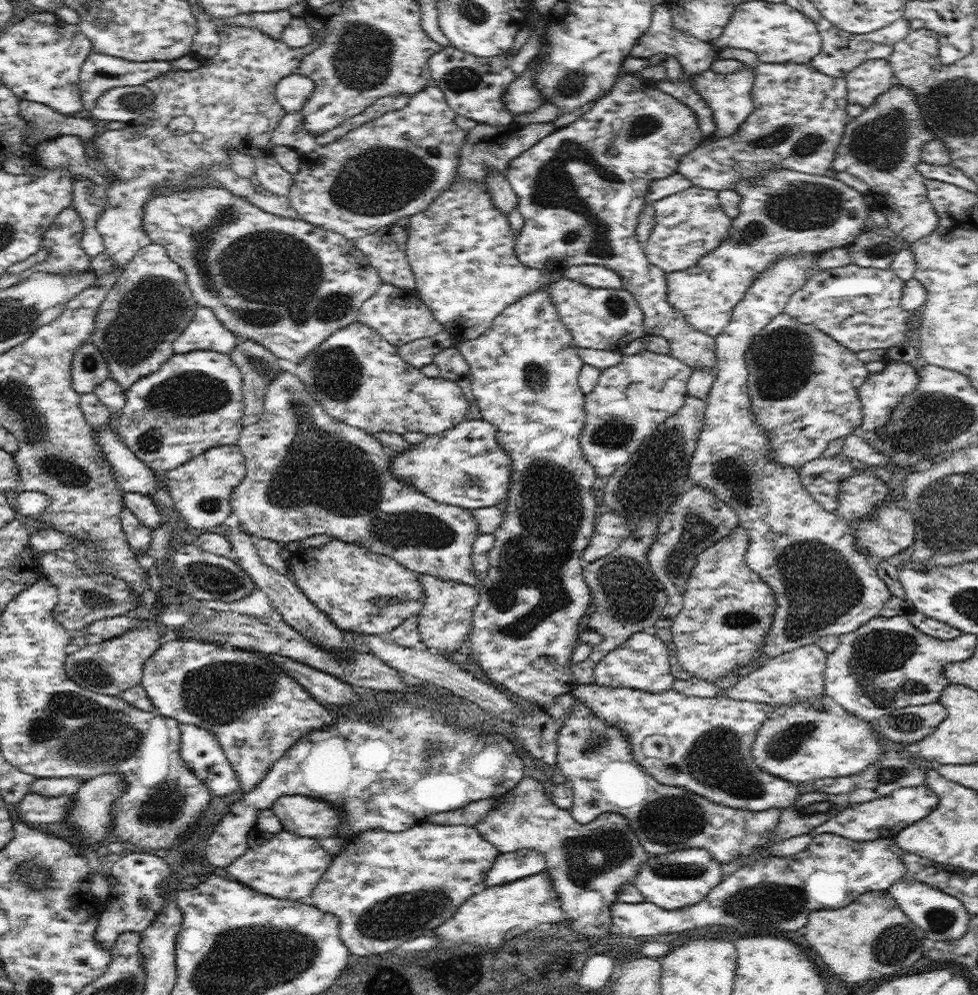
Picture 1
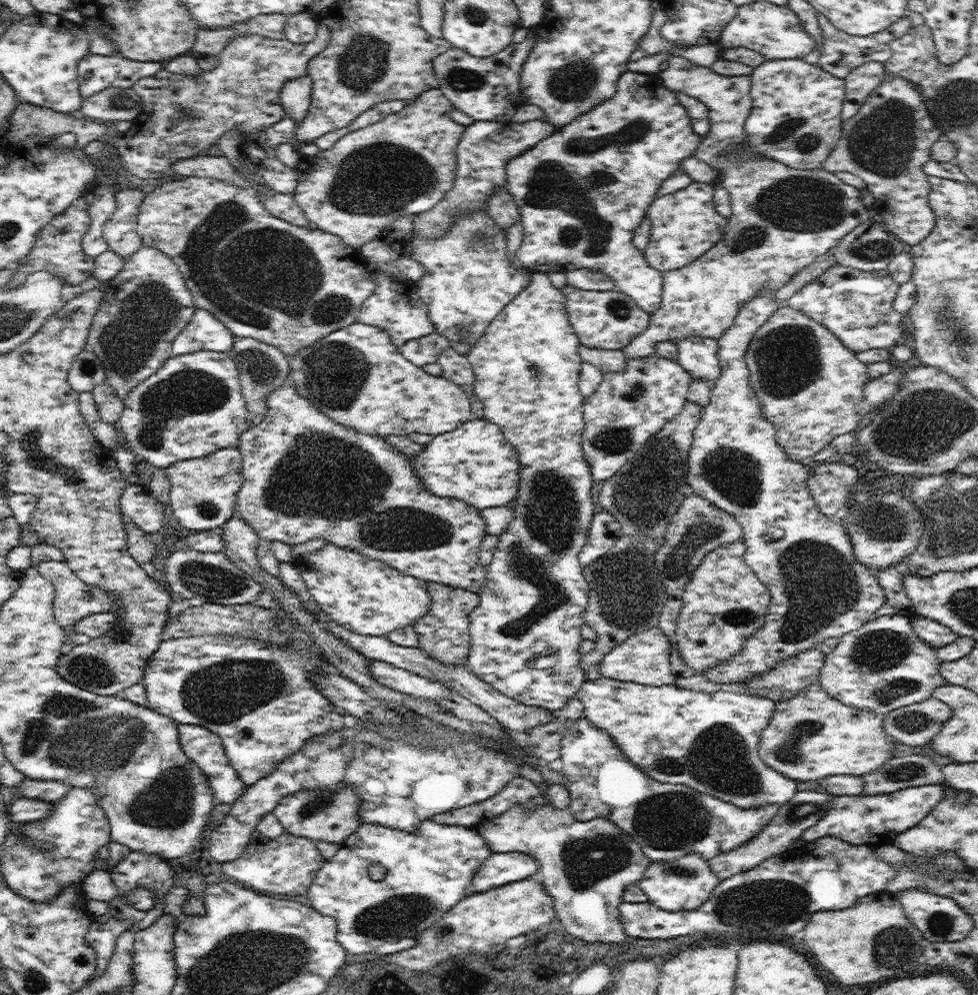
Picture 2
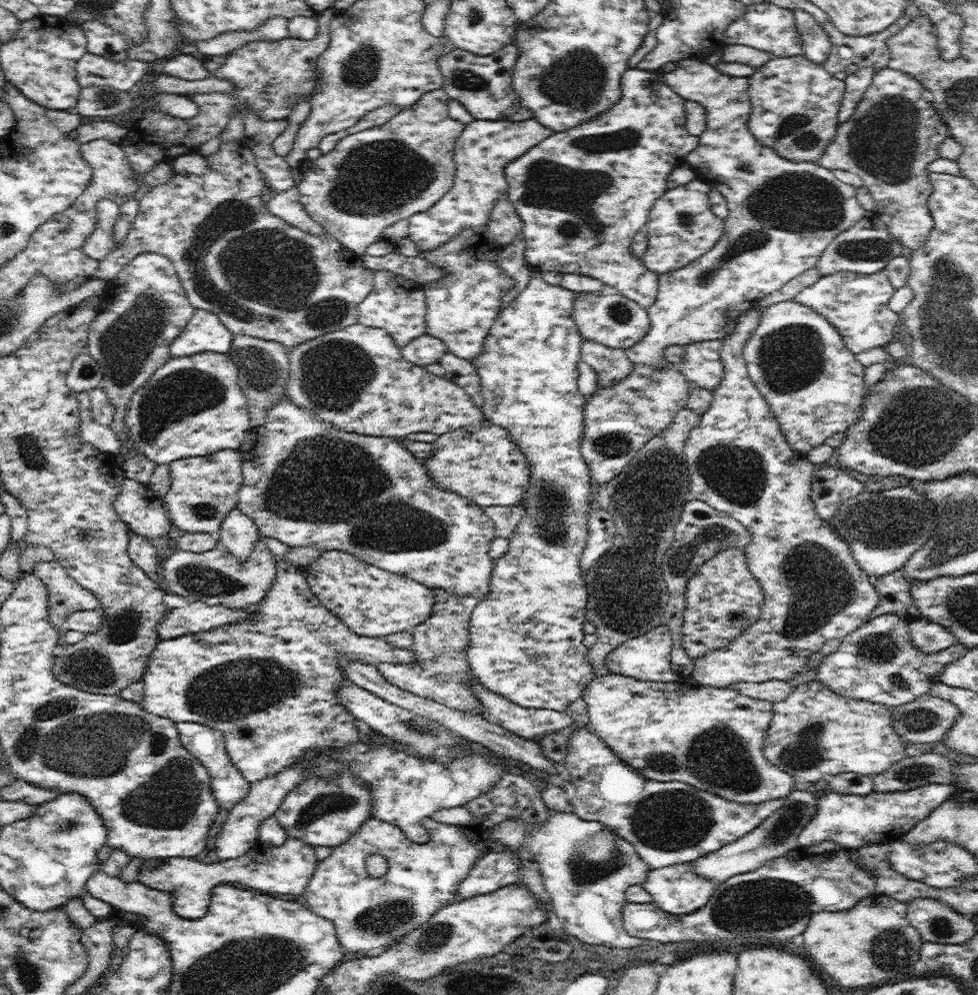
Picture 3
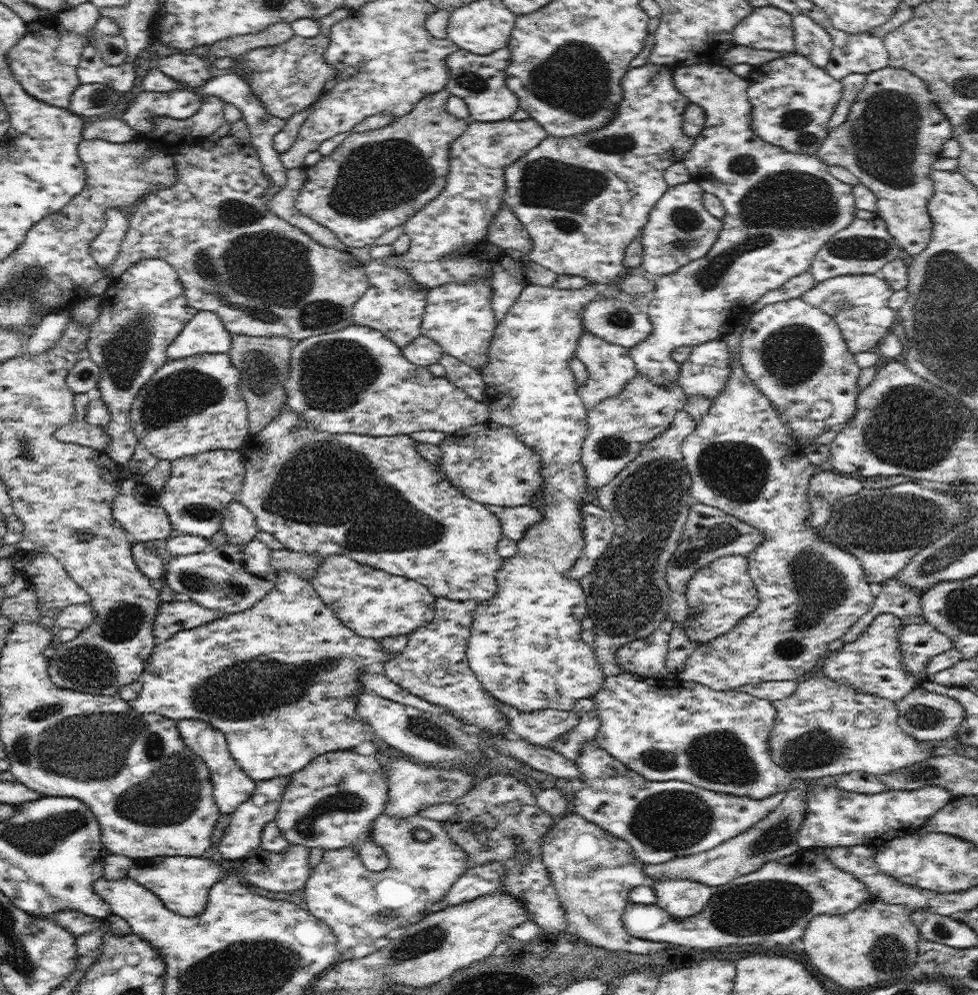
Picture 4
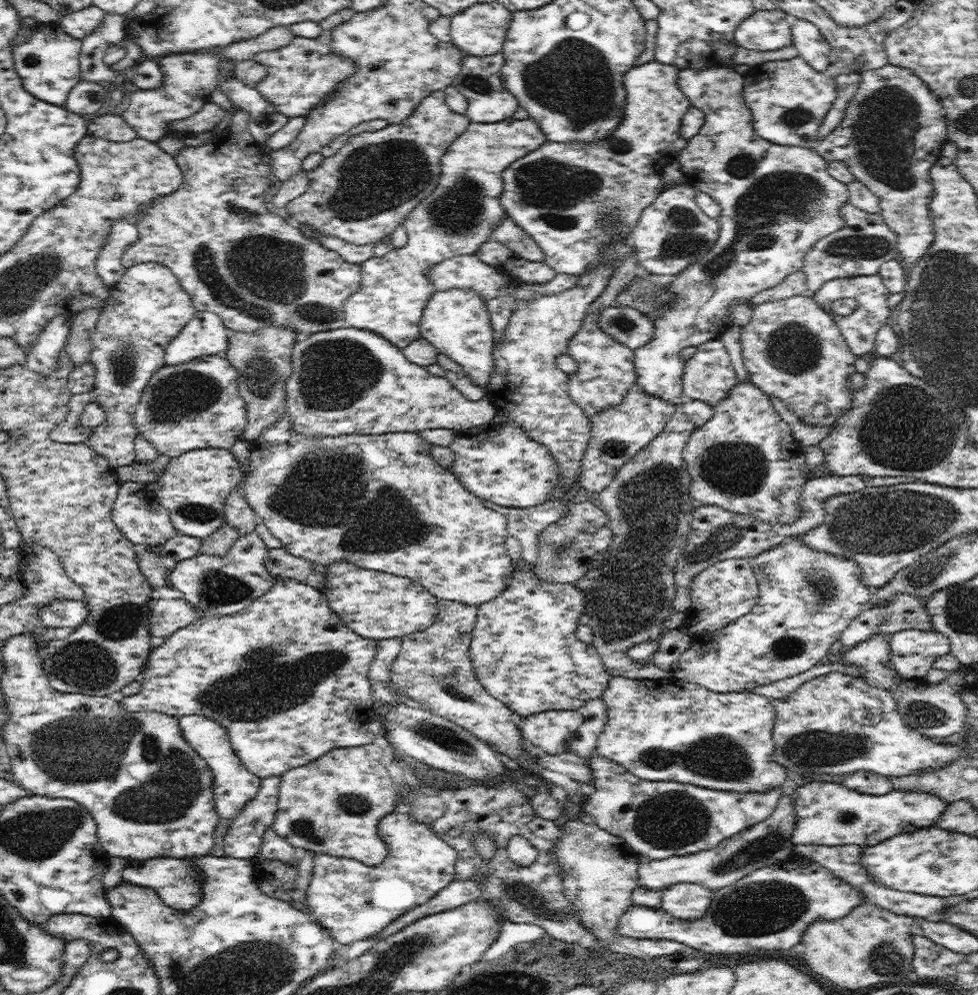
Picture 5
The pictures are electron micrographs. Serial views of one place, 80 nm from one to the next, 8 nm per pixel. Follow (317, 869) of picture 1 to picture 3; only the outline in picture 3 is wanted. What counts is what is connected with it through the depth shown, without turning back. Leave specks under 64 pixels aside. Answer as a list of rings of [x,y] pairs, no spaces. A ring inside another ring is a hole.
[[[287,836],[282,846],[264,846],[258,838],[244,856],[218,860],[217,863],[203,863],[194,857],[143,859],[138,881],[150,888],[169,892],[175,913],[195,921],[207,913],[210,892],[216,885],[240,882],[262,893],[303,894],[318,863],[314,847],[303,840]]]

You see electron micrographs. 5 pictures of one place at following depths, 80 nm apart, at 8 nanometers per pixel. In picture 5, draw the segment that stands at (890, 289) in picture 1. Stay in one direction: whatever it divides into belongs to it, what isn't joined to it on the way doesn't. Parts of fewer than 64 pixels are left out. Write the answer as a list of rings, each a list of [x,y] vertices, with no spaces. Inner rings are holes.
[[[858,275],[854,277],[842,276],[826,281],[818,290],[811,294],[814,301],[833,316],[839,326],[842,336],[845,338],[849,349],[857,357],[870,357],[875,348],[876,335],[888,319],[890,319],[890,307],[888,307],[889,290],[885,287],[882,278],[876,275]],[[852,298],[858,303],[858,308],[847,316],[836,315],[831,309],[832,303],[839,299]]]

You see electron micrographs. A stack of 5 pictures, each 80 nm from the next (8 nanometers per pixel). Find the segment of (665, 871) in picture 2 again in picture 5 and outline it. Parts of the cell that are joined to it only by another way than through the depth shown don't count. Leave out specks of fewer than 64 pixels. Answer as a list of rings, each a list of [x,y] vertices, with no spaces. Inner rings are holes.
[[[678,883],[665,888],[661,907],[672,916],[682,920],[701,919],[710,903],[714,891],[699,884]]]

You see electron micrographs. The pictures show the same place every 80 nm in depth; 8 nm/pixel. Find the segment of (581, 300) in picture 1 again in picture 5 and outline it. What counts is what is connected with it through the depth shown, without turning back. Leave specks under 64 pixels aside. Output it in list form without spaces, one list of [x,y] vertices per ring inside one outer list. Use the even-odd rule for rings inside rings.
[[[614,305],[599,313],[598,326],[633,351],[652,340],[655,327],[650,315]]]

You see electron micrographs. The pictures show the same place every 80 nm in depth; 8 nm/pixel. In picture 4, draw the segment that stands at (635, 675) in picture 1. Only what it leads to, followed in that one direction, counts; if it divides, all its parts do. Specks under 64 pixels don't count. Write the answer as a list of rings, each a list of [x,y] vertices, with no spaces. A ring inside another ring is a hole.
[[[666,617],[650,636],[630,641],[618,648],[615,659],[621,670],[641,677],[676,677],[666,668],[672,627],[673,620]]]

